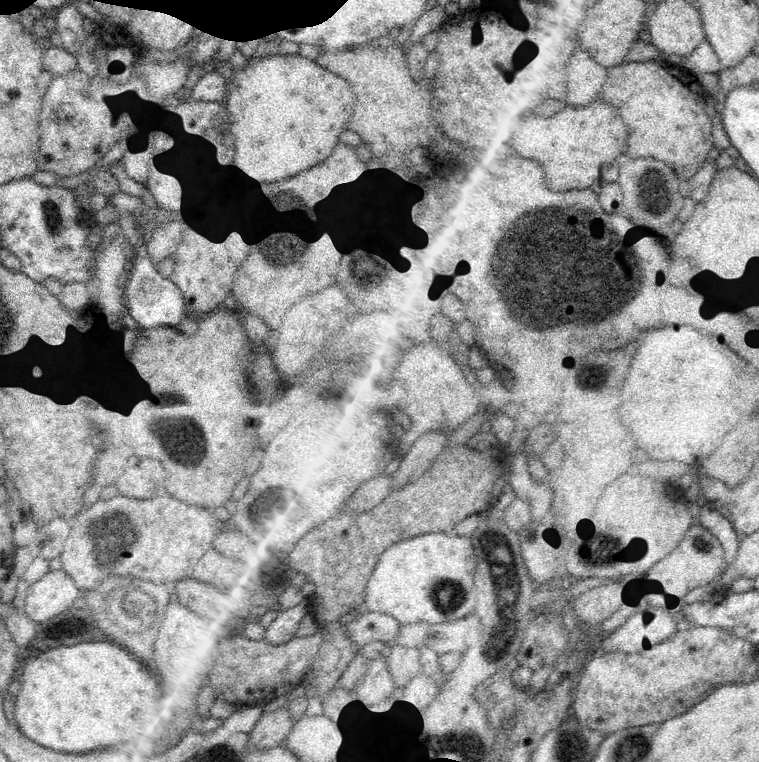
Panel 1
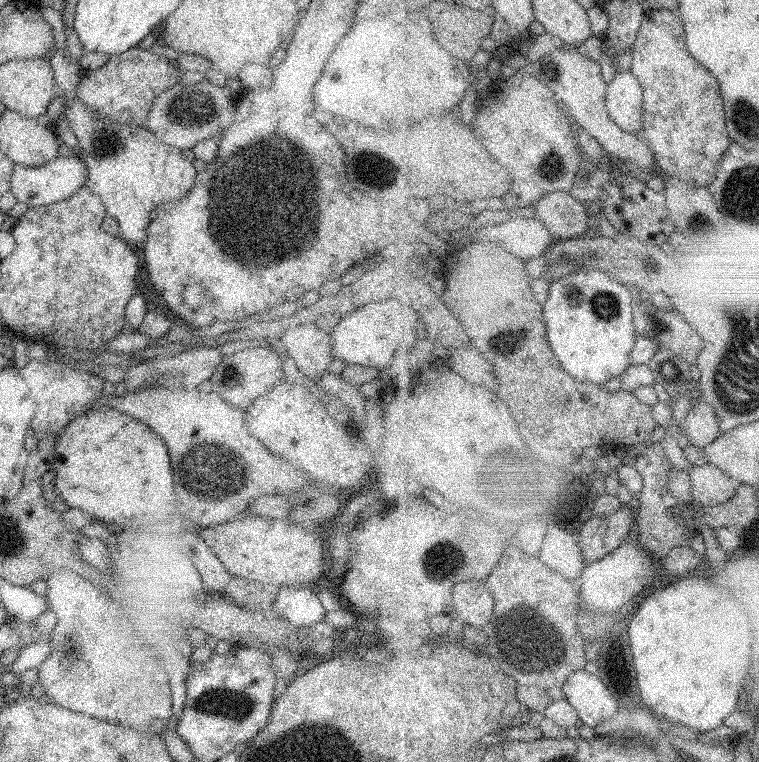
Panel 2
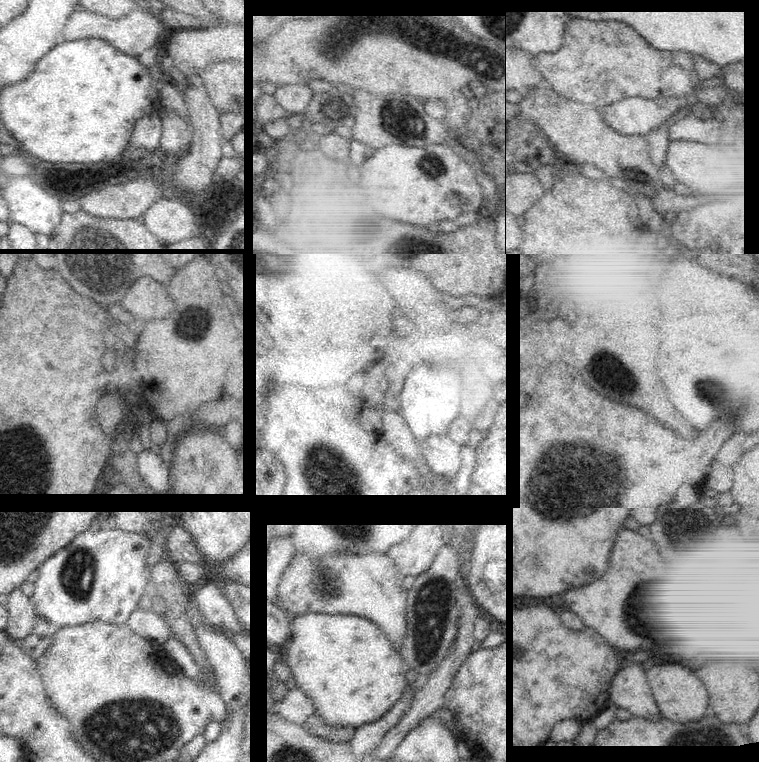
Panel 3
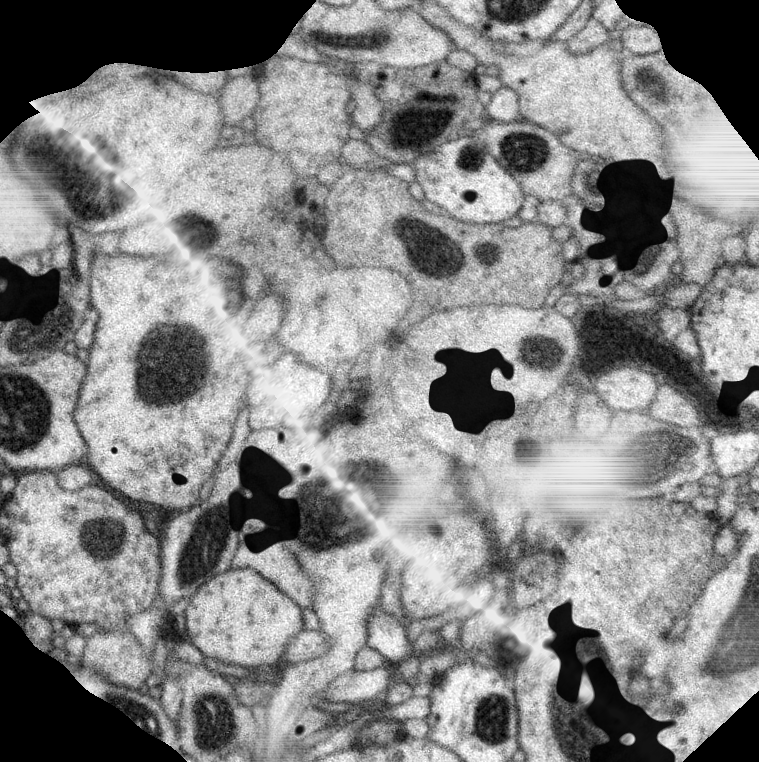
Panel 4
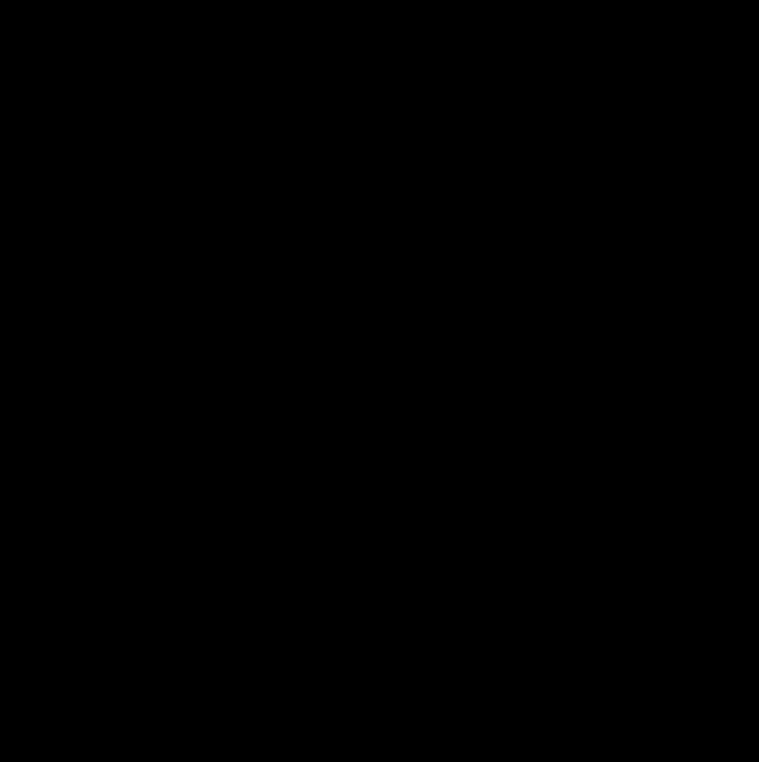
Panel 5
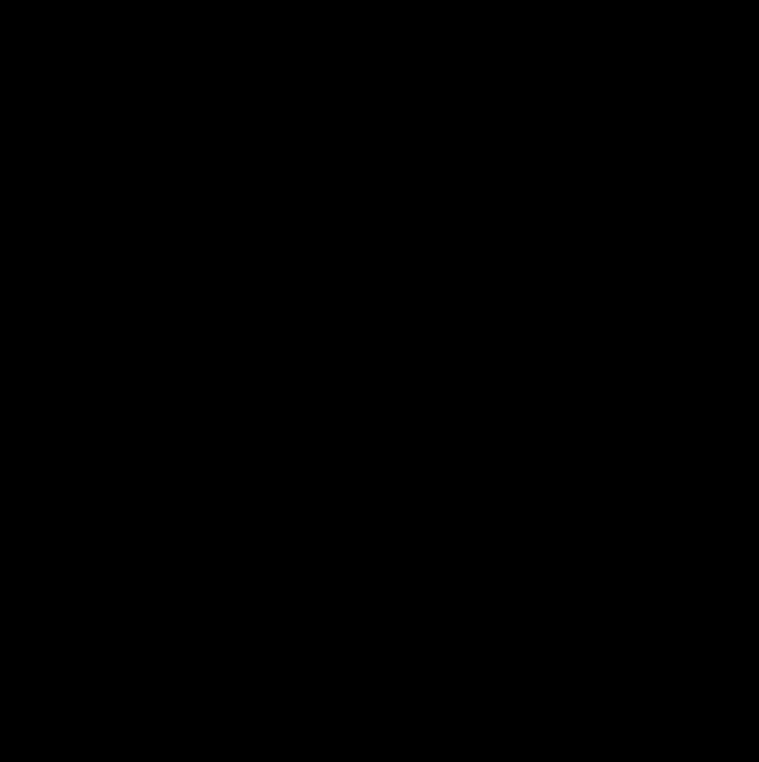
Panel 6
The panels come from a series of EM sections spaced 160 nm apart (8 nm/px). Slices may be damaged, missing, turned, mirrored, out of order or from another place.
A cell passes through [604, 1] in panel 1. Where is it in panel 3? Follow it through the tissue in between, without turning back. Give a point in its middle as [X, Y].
[680, 697]

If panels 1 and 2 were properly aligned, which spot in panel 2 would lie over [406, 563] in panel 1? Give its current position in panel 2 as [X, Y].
[569, 359]

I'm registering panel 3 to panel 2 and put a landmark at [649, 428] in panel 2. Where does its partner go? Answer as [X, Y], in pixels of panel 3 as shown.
[295, 135]

